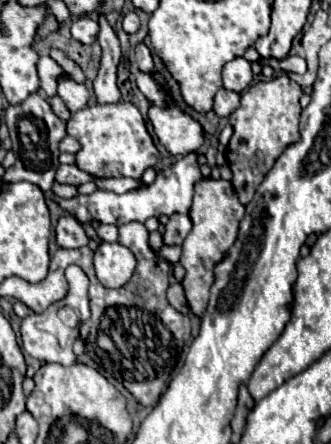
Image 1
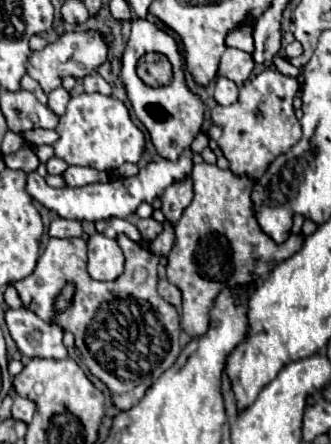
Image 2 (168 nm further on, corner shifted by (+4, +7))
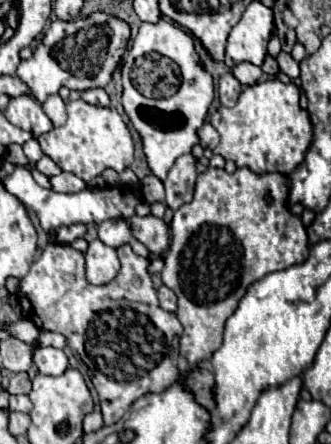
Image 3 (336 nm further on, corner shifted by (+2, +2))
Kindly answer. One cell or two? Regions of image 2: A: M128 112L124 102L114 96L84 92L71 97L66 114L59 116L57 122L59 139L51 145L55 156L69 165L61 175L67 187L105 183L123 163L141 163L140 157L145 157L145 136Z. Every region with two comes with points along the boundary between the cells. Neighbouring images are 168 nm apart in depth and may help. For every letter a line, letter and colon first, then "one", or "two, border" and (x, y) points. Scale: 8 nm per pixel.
A: two, border (69, 166), (90, 166), (98, 170), (105, 170), (110, 174)

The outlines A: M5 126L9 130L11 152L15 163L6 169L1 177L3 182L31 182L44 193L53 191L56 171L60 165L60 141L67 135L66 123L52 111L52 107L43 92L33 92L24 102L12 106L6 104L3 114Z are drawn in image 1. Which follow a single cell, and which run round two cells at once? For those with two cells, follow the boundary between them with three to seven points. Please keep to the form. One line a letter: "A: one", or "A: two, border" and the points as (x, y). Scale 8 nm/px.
A: one

